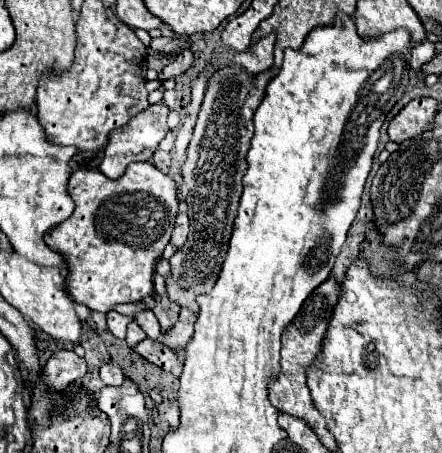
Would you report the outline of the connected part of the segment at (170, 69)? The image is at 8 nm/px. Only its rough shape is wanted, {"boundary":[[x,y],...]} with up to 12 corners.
{"boundary":[[180,51],[162,69],[158,79],[184,73],[194,61],[192,51]]}

